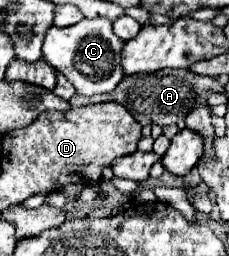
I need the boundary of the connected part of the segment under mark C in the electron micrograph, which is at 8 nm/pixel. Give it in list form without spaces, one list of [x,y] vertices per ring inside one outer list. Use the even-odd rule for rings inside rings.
[[[100,16],[96,20],[84,18],[78,24],[68,28],[56,28],[52,24],[44,36],[42,58],[50,66],[54,66],[58,72],[62,72],[70,80],[70,84],[76,88],[78,94],[94,96],[94,94],[114,90],[116,84],[122,80],[124,76],[120,68],[122,48],[124,48],[124,40],[120,40],[112,32],[112,22]]]

